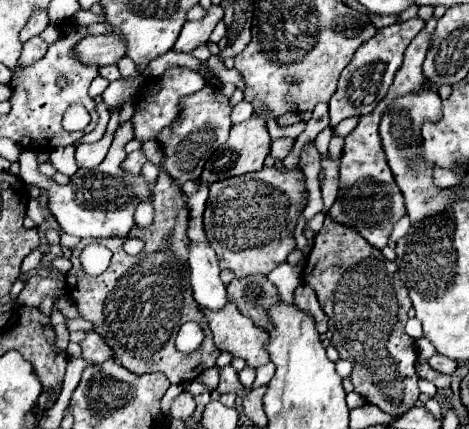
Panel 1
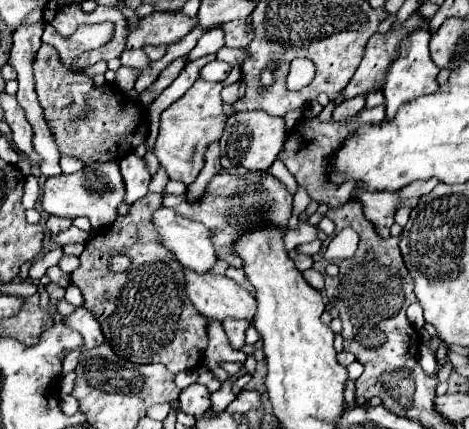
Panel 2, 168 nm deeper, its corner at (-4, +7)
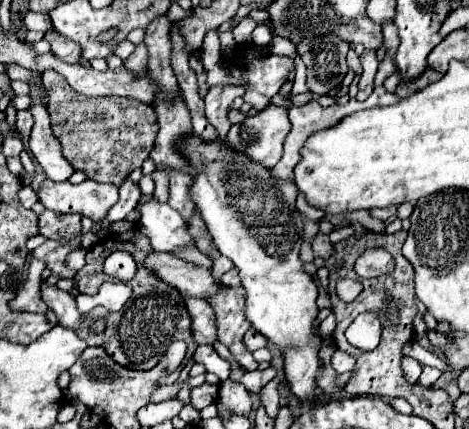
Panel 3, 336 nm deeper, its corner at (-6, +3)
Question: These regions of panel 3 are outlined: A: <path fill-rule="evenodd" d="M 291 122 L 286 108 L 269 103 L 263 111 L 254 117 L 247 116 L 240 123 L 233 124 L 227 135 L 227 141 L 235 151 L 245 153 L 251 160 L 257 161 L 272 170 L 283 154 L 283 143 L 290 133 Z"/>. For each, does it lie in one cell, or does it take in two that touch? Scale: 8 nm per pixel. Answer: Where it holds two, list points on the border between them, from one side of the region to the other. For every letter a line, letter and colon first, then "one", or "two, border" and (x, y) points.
A: one

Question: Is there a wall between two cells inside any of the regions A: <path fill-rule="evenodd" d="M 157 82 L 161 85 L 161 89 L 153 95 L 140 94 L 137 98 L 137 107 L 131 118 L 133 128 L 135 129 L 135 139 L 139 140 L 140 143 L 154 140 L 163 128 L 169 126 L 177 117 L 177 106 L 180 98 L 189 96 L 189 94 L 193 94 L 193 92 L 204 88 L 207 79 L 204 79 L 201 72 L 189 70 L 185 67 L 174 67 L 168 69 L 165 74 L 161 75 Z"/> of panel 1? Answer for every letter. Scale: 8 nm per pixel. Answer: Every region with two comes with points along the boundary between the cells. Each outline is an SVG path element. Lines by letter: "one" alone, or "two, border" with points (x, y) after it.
A: one

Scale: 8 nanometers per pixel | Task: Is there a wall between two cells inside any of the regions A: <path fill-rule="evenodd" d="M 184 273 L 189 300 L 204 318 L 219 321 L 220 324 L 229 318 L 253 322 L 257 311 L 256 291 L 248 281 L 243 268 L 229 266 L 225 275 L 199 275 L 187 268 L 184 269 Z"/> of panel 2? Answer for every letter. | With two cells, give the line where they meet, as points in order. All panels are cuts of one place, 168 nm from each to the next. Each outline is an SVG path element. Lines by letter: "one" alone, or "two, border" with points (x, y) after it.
A: two, border (224, 275), (235, 280), (254, 296)

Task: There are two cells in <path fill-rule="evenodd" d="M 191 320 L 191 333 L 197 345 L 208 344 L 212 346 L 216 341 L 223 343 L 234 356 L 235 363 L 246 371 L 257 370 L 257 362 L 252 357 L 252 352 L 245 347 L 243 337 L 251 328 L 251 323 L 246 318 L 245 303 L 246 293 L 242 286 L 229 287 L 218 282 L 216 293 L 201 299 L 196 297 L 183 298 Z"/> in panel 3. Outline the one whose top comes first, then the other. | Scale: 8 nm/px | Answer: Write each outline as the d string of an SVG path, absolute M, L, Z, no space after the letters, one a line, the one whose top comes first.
M218 282L216 293L207 297L216 317L217 341L223 343L234 356L235 363L246 371L257 370L252 352L245 347L243 337L251 328L246 318L246 293L242 286L229 287Z
M183 298L191 320L191 333L197 345L212 346L217 341L216 317L212 307L204 299Z

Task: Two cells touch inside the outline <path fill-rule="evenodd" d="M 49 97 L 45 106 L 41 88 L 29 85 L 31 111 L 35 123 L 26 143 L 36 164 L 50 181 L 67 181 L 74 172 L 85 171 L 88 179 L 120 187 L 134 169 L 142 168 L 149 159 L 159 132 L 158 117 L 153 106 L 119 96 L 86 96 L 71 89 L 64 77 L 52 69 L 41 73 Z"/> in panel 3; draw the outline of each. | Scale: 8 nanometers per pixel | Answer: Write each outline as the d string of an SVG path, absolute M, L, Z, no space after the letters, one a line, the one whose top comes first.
M52 69L41 73L43 85L49 97L47 110L51 120L54 136L60 141L64 156L78 171L85 171L88 179L98 183L110 183L120 187L123 181L129 179L134 169L142 168L149 159L150 151L154 148L159 132L158 117L153 106L146 106L141 101L119 96L86 96L71 89L64 77Z
M35 84L29 85L31 98L31 111L35 123L32 134L26 143L28 151L36 164L41 167L50 181L67 181L77 171L64 156L62 145L54 136L51 129L51 120L41 98L41 88Z

